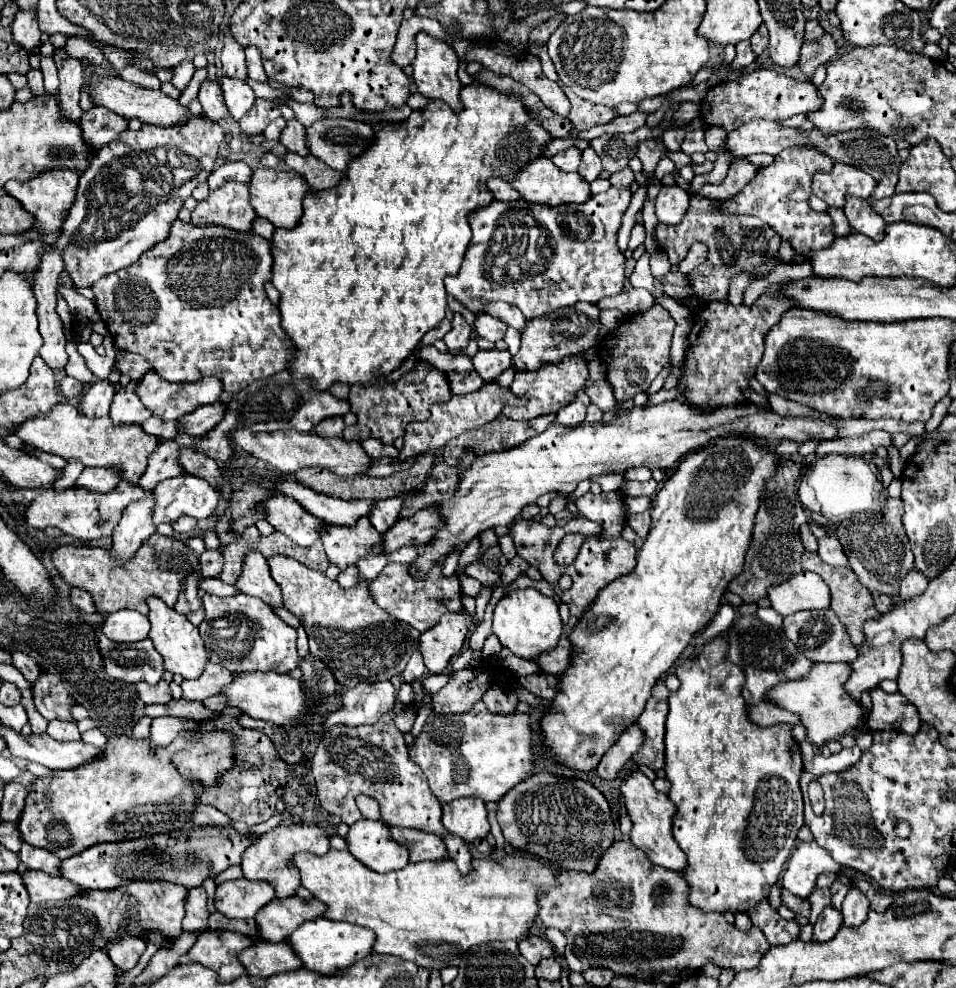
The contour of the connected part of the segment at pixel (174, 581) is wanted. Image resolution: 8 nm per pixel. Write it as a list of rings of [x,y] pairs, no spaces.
[[[154,532],[148,540],[144,540],[138,552],[126,564],[116,564],[112,560],[110,548],[86,548],[74,544],[58,546],[50,558],[58,574],[72,588],[82,588],[90,592],[96,612],[100,616],[112,614],[122,608],[136,610],[148,616],[148,604],[146,604],[148,596],[158,596],[172,608],[180,592],[180,582],[192,570],[198,570],[198,558],[190,548],[186,548],[180,540],[162,536],[158,532]]]

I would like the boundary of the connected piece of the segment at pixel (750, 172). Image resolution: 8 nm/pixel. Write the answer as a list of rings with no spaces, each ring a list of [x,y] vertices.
[[[732,160],[724,182],[722,184],[710,184],[710,182],[704,184],[700,188],[700,194],[708,196],[708,198],[718,198],[718,200],[730,200],[756,176],[756,172],[758,172],[758,168],[754,164],[750,164],[748,160]]]

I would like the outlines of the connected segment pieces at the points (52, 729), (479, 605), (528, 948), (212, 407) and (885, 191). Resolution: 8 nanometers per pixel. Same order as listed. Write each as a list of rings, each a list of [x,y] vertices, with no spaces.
[[[52,720],[48,724],[48,734],[60,742],[70,742],[70,740],[78,740],[80,732],[76,722],[60,722],[60,720]]]
[[[484,584],[484,588],[482,588],[482,592],[474,598],[476,600],[476,616],[478,616],[478,620],[482,622],[484,620],[484,610],[486,610],[486,604],[488,604],[488,600],[490,600],[490,588]]]
[[[530,936],[526,940],[520,940],[518,950],[534,966],[540,962],[540,958],[554,958],[552,944],[546,938],[538,938],[538,936]]]
[[[214,402],[214,404],[208,404],[208,406],[196,408],[192,414],[186,414],[178,420],[180,432],[186,432],[194,438],[204,436],[206,432],[210,432],[222,420],[224,414],[226,414],[226,406],[222,402]]]
[[[888,176],[888,178],[882,178],[874,190],[874,196],[870,196],[872,200],[874,198],[884,198],[884,196],[890,196],[894,194],[894,188],[896,188],[896,182],[898,182],[898,176]]]

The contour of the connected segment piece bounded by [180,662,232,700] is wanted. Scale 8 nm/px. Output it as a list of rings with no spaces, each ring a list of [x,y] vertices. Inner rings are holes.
[[[208,662],[202,676],[198,676],[196,680],[184,680],[180,684],[182,688],[182,700],[204,700],[208,696],[220,694],[220,690],[230,684],[232,680],[232,672],[228,672],[226,668]]]

